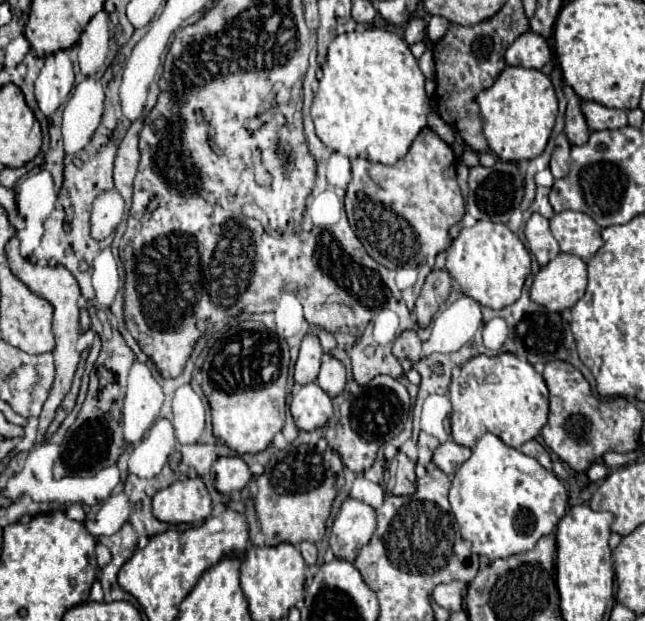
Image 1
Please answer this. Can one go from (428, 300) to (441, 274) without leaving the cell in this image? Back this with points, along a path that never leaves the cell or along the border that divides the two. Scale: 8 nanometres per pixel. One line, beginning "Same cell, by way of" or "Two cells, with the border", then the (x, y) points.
Same cell, by way of (428, 286)

